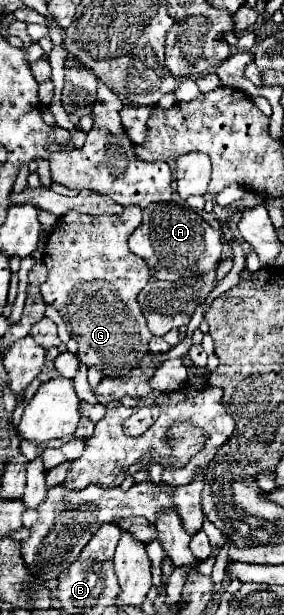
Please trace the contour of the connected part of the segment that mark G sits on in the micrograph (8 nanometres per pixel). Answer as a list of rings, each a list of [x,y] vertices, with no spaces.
[[[127,206],[123,216],[89,216],[71,210],[63,216],[63,226],[59,226],[47,240],[43,252],[43,264],[49,270],[45,284],[41,284],[41,296],[47,304],[55,306],[67,324],[67,330],[73,338],[79,338],[77,358],[87,368],[101,368],[103,376],[125,376],[129,374],[141,358],[149,354],[149,340],[153,334],[149,332],[145,318],[137,304],[137,294],[143,290],[151,272],[147,270],[145,260],[135,256],[129,246],[129,234],[141,224],[141,208]]]

